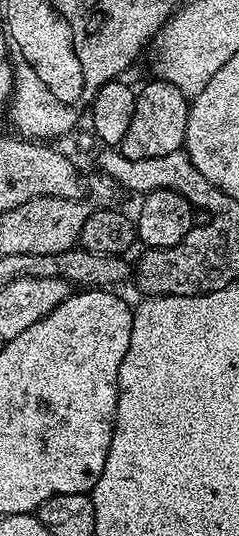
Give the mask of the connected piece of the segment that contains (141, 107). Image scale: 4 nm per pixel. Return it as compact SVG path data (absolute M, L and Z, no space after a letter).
M152 78L152 81L136 94L134 118L130 121L130 130L118 146L119 152L127 160L146 160L155 162L162 154L174 154L184 148L186 122L190 100L178 87L166 80Z

